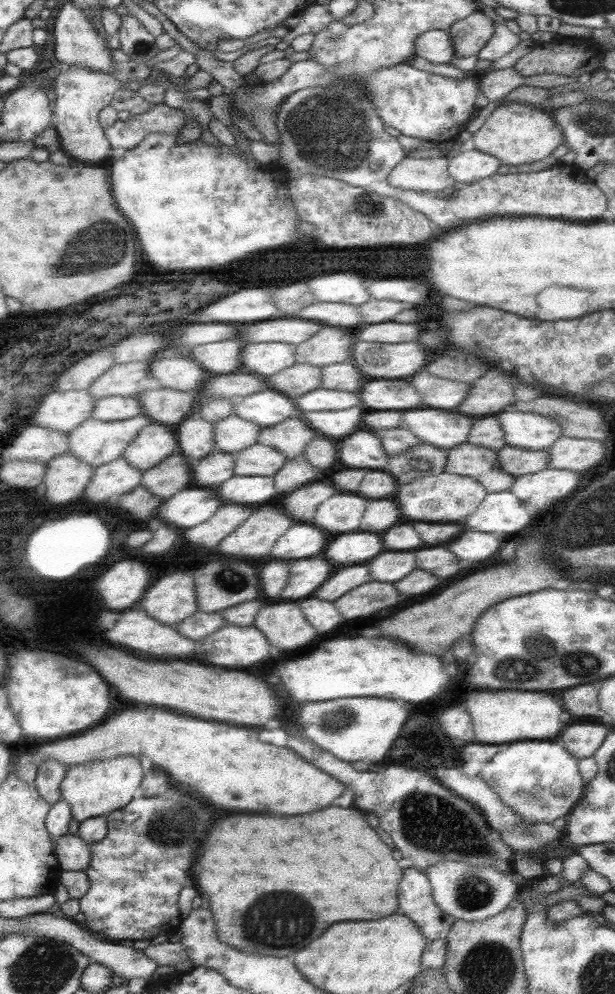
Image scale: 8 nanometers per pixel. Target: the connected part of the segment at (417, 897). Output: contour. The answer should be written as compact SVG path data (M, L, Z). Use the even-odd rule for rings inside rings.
M403 870L401 882L399 882L397 904L399 904L399 908L395 912L409 918L426 941L444 939L445 934L454 922L452 916L445 914L433 903L427 878L421 872L417 872L417 870Z

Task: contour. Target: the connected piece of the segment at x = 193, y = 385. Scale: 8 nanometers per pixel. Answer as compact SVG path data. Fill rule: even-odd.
M161 358L149 362L149 376L159 381L161 388L191 392L202 388L207 371L195 361L185 358Z

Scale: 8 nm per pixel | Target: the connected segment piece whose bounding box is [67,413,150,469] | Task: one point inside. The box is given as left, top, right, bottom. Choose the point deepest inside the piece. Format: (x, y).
(94, 442)

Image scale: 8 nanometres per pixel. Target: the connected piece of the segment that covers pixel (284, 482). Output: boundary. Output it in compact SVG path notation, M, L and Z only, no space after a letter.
M300 455L292 460L286 460L285 464L282 464L281 468L271 476L271 479L277 492L291 492L315 480L317 474L319 472Z

